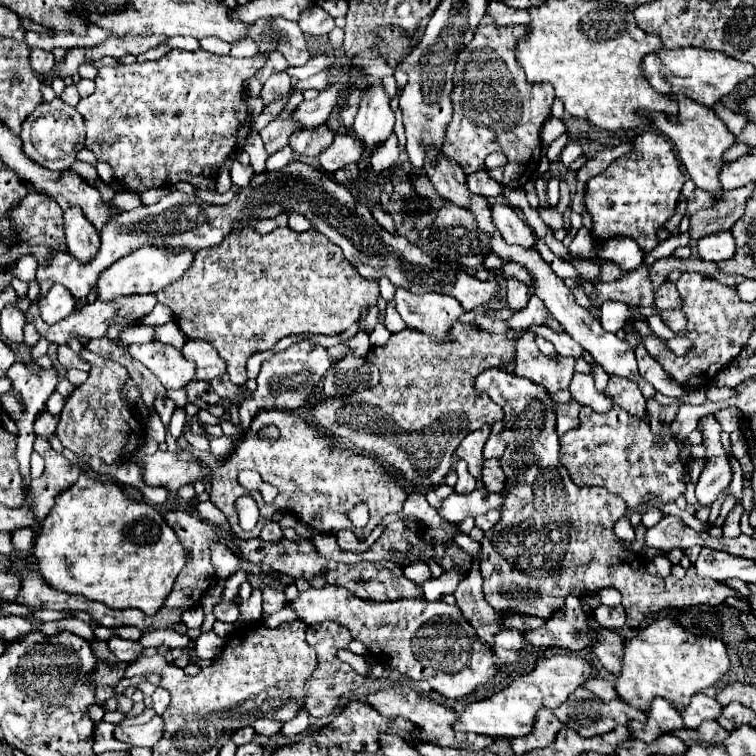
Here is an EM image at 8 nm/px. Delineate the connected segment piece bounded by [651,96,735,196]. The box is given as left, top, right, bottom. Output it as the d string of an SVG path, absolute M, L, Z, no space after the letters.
M669 96L671 100L679 102L679 118L677 122L669 120L667 116L653 116L653 128L661 130L675 146L685 170L689 172L691 180L697 188L711 192L713 196L721 194L721 184L717 180L721 170L721 154L735 144L735 136L727 130L727 126L715 116L711 108L705 108L703 104L697 104L685 96Z

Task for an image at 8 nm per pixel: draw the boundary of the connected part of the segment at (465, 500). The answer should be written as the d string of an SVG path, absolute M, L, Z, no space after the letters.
M479 486L471 494L457 494L457 492L449 494L441 502L437 512L445 522L455 524L455 522L461 522L467 516L475 518L477 514L485 514L491 508L499 508L501 504L503 504L501 494L491 494L491 492L487 492L485 488Z

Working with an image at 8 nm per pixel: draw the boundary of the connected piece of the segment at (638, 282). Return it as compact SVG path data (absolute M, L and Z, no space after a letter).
M641 264L639 268L631 270L627 276L615 280L615 282L597 282L591 298L591 310L589 314L597 320L599 318L599 306L605 300L617 300L625 304L637 304L637 306L655 306L657 290L651 280L651 264Z

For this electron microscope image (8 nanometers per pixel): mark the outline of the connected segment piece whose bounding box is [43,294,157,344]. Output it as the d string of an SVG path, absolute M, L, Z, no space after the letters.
M136 294L131 296L125 296L119 298L119 300L113 300L113 302L101 302L101 300L95 300L93 304L91 302L85 302L83 306L75 308L73 310L73 316L67 316L65 320L53 324L53 326L47 326L45 330L45 338L53 344L69 344L71 340L75 340L77 336L79 338L101 338L105 336L107 328L115 322L134 324L137 320L141 320L143 316L147 316L153 306L157 304L157 298L155 294Z

